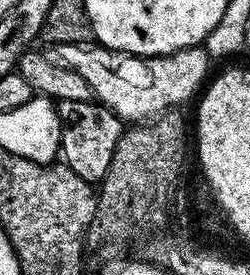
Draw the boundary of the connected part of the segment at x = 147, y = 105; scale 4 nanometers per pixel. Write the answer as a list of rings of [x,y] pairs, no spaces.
[[[60,43],[53,55],[64,67],[81,73],[89,81],[92,96],[114,115],[131,125],[139,125],[160,113],[182,108],[182,103],[194,100],[208,82],[207,70],[213,60],[202,46],[186,47],[168,55],[127,55],[111,51],[102,45]]]

